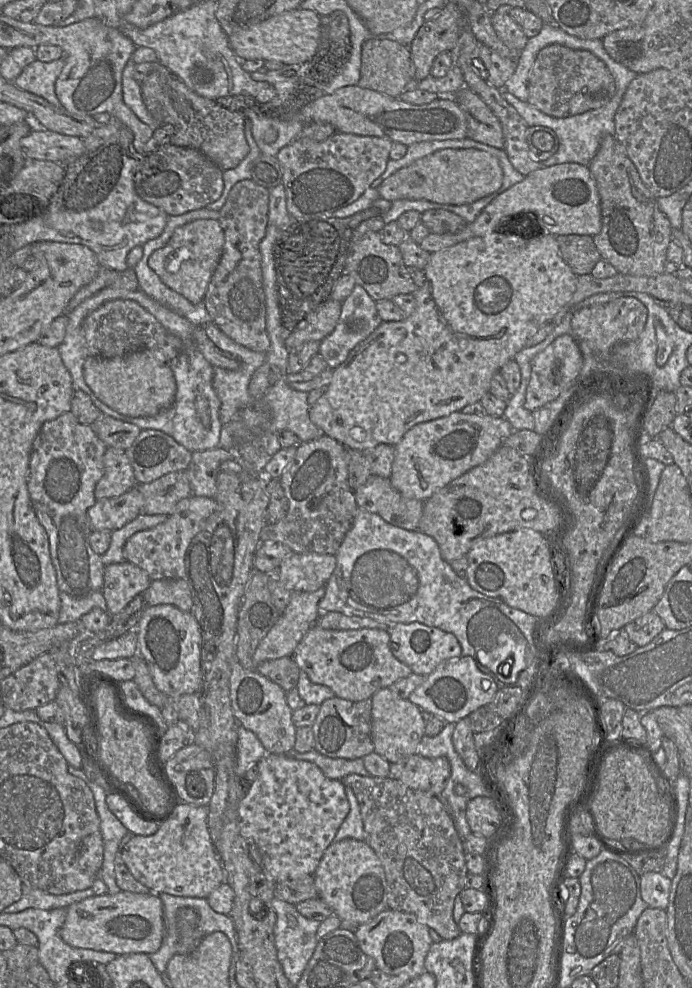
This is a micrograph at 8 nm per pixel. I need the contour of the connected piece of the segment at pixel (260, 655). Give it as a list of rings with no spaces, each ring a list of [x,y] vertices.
[[[321,587],[316,591],[293,591],[289,604],[275,625],[270,629],[267,635],[258,644],[254,655],[254,669],[260,663],[267,660],[279,659],[282,657],[292,657],[297,645],[300,643],[307,631],[316,624],[320,613],[318,607],[319,601],[325,594],[325,587]]]

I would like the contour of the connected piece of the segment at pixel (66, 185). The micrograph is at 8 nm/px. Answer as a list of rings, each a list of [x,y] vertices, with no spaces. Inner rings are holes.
[[[120,124],[116,133],[93,151],[87,151],[63,164],[65,176],[58,190],[50,199],[46,210],[39,216],[13,228],[4,229],[4,238],[12,251],[40,241],[82,244],[89,247],[97,256],[101,267],[115,271],[128,269],[127,256],[136,246],[159,237],[168,222],[168,215],[160,208],[139,197],[135,191],[134,176],[146,159],[134,146],[133,133]],[[94,221],[102,222],[102,229],[92,227]]]

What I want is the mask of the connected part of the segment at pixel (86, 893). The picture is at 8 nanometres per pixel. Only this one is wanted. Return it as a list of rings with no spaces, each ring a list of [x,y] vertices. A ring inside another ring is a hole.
[[[22,883],[21,898],[17,902],[6,907],[4,913],[17,913],[28,908],[37,908],[41,910],[68,908],[71,904],[80,902],[94,895],[94,891],[91,888],[69,894],[53,895],[33,887],[29,883]]]

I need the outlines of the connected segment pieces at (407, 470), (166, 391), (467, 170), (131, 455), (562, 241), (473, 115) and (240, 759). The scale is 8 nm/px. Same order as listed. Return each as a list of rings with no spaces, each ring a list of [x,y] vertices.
[[[461,411],[416,424],[394,446],[394,460],[389,480],[404,497],[425,501],[451,481],[486,462],[512,432],[511,424],[503,416],[463,414]]]
[[[151,349],[113,358],[88,356],[83,365],[83,377],[100,401],[126,416],[154,416],[169,408],[175,400],[176,381],[170,363]]]
[[[446,148],[397,170],[381,183],[378,191],[381,198],[390,202],[409,199],[464,205],[493,194],[502,183],[503,170],[495,156],[475,148]]]
[[[155,429],[141,430],[133,444],[125,450],[133,468],[137,484],[152,482],[161,476],[187,469],[192,452],[179,444],[170,435]]]
[[[590,235],[555,236],[564,261],[577,275],[591,274],[595,265],[602,259]]]
[[[463,87],[451,97],[466,116],[468,138],[497,149],[504,148],[504,136],[499,119],[476,93]]]
[[[238,725],[235,774],[244,777],[246,771],[257,765],[267,753],[257,736],[242,725]]]

